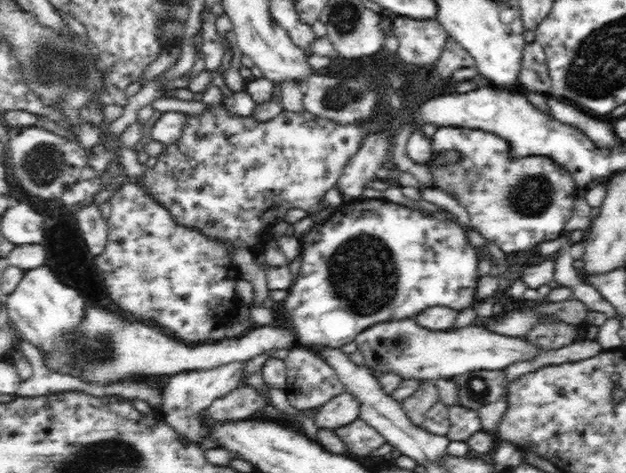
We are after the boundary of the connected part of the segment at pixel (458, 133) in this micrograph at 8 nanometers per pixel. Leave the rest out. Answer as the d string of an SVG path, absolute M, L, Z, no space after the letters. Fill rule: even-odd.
M459 126L438 127L431 140L433 152L437 154L447 150L457 150L461 154L461 159L453 166L429 168L435 183L433 187L448 193L465 207L472 228L486 241L495 243L505 253L511 253L530 249L541 242L561 236L565 222L573 213L573 201L578 188L566 166L547 156L532 155L517 159L510 154L510 147L505 139L480 129Z

